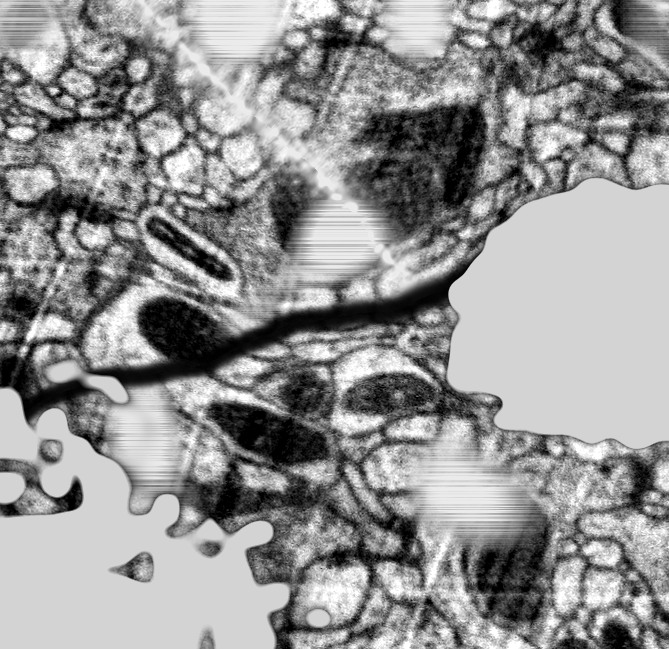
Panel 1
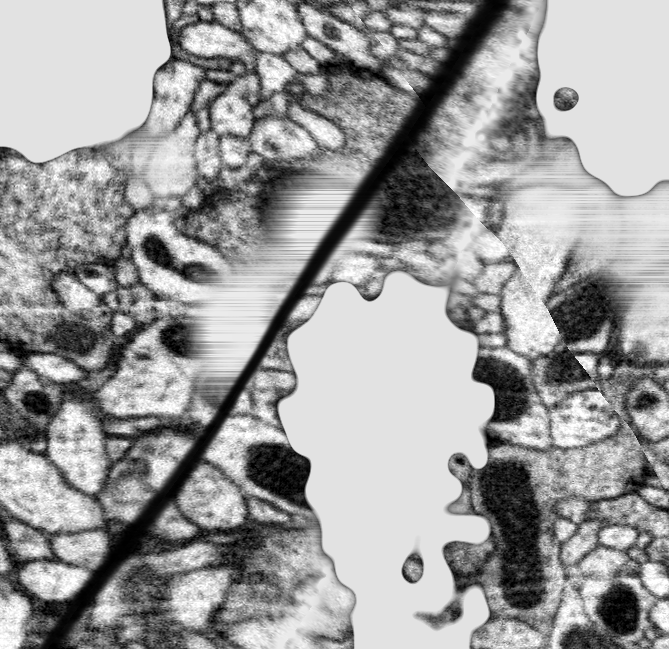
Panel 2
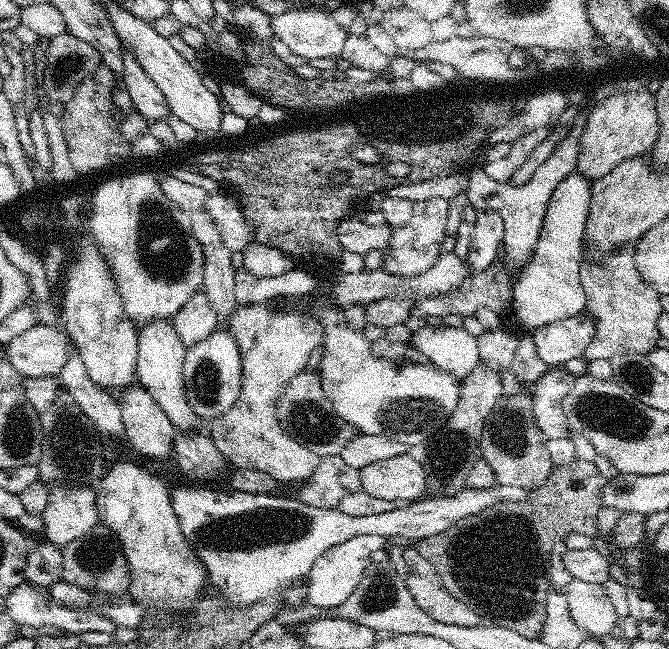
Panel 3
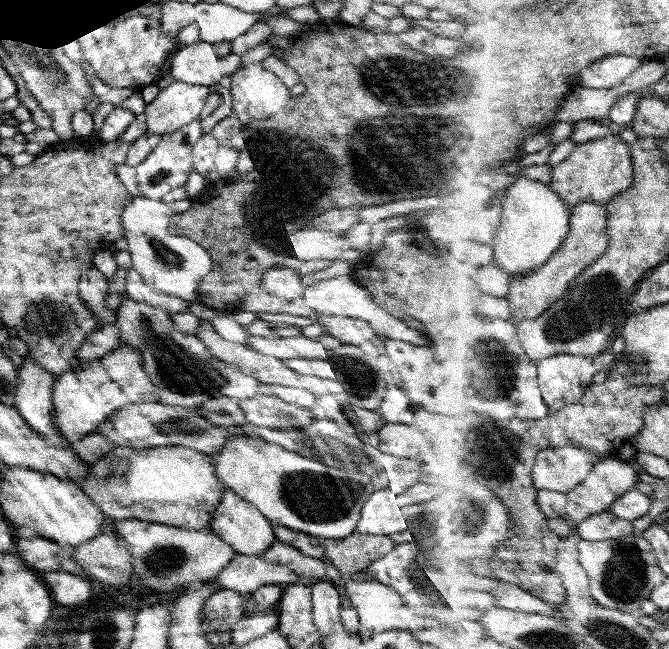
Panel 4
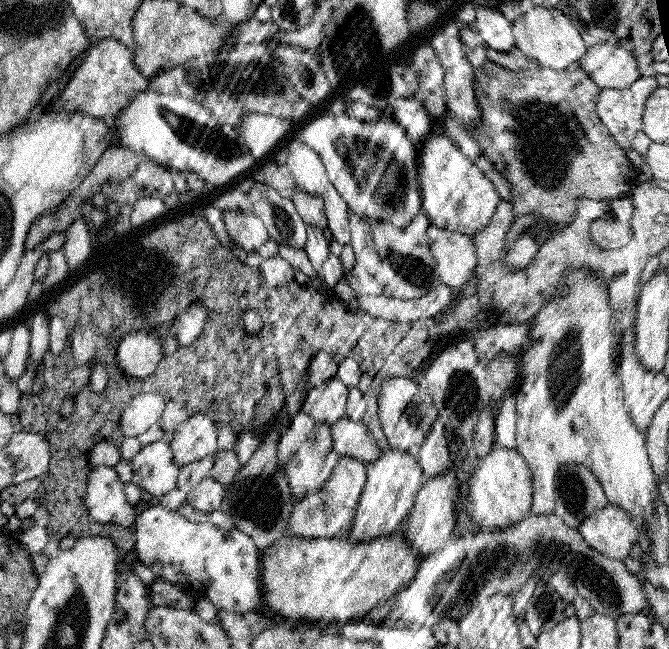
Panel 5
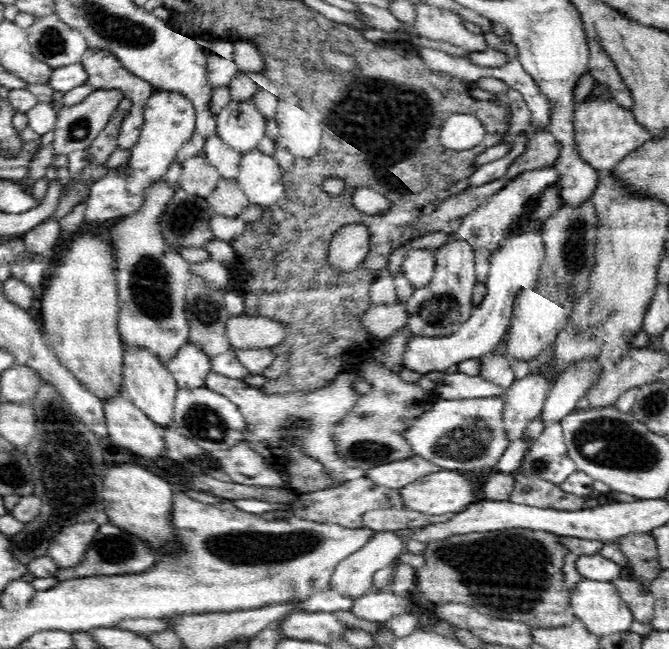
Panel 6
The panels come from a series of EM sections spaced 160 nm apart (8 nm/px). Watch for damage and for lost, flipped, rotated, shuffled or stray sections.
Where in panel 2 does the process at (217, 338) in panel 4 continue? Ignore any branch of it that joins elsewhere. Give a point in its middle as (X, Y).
(277, 355)

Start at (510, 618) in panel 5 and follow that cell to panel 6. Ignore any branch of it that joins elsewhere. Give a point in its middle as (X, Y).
(16, 424)

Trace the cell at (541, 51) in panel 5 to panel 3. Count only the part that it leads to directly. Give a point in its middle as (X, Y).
(592, 613)

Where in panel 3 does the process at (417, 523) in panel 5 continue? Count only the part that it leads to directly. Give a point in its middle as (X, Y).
(148, 428)

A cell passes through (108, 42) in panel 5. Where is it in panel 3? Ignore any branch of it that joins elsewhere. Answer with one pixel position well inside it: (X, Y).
(609, 133)

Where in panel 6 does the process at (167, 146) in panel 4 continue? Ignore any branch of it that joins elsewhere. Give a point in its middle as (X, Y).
(198, 177)

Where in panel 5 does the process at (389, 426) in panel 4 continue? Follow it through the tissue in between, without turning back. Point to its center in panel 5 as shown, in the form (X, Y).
(455, 263)

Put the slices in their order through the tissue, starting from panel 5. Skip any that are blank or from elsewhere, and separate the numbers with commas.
5, 6, 3, 1, 2, 4

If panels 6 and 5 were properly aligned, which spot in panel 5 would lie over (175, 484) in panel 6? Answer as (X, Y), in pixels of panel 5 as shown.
(493, 436)

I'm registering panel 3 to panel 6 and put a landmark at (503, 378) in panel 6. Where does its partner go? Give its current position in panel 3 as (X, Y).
(471, 338)

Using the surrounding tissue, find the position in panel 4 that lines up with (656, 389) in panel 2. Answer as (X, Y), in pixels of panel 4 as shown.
(651, 389)

